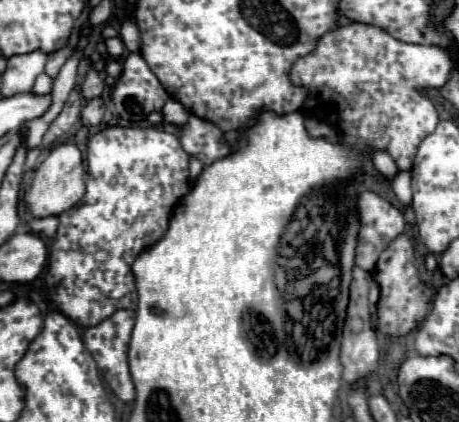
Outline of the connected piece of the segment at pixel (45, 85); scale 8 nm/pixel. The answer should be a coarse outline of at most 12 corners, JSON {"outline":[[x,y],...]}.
{"outline":[[47,73],[37,77],[32,93],[51,93],[51,79]]}

